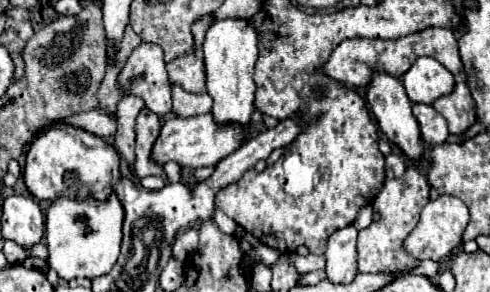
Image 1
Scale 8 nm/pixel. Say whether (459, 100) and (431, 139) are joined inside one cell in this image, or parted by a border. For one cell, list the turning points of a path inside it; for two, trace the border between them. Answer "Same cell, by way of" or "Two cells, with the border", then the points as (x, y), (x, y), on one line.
Two cells, with the border (432, 104), (434, 106), (434, 109), (436, 109), (436, 111), (438, 111), (440, 115), (443, 115), (444, 119), (446, 119), (449, 134)

